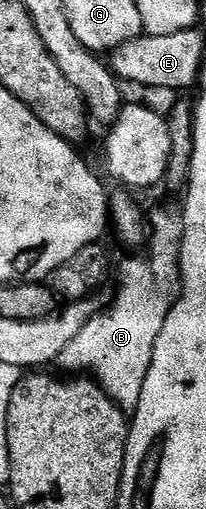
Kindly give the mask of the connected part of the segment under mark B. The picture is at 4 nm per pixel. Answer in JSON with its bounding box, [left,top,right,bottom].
[55,208,185,414]

